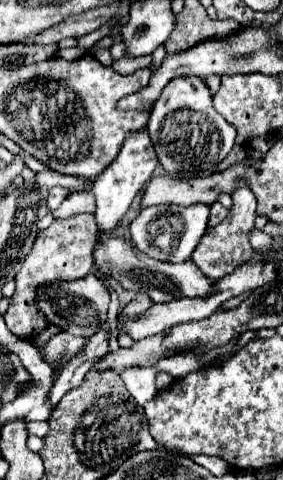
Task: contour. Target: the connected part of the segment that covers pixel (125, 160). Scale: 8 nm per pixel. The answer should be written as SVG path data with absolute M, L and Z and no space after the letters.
M146 128L134 132L134 134L128 134L128 140L124 142L120 154L116 156L116 160L96 178L96 184L92 188L94 196L96 196L96 212L94 212L94 218L96 218L96 226L98 226L98 232L100 234L114 234L120 220L126 216L134 196L138 194L138 190L148 184L152 180L152 172L156 168L158 160L156 160L156 152L152 148L152 142L148 138L148 132Z

